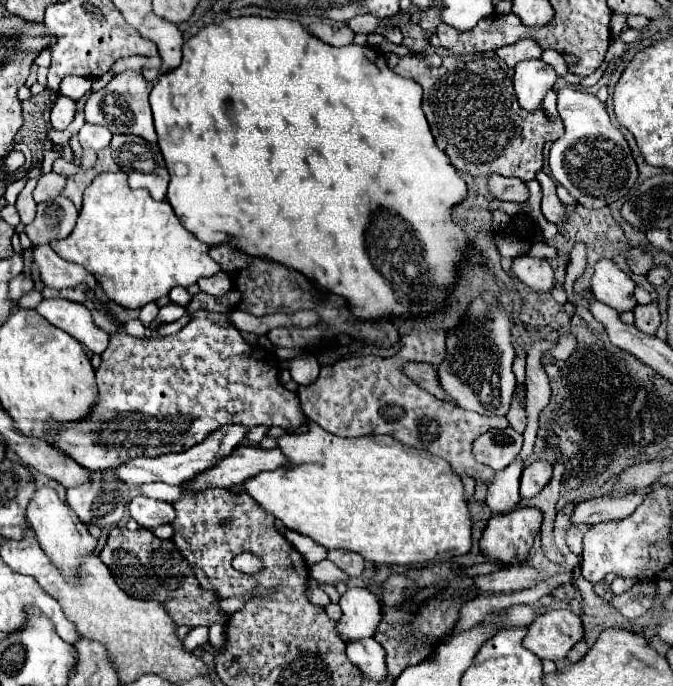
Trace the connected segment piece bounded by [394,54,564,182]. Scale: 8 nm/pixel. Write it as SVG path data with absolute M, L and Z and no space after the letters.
M414 54L402 56L394 72L412 78L422 86L422 110L436 144L446 152L460 174L478 176L498 172L530 182L536 172L542 170L544 142L564 136L564 124L560 118L548 118L542 108L536 112L524 112L524 108L520 108L512 80L490 56L470 62L444 56L440 68L430 68L420 54Z

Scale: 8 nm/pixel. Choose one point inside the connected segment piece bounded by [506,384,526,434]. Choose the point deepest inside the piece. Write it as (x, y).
(516, 415)

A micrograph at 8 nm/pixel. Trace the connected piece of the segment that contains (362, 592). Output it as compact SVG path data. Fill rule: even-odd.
M348 588L340 596L342 618L338 620L338 632L344 642L374 636L380 622L380 604L366 588Z

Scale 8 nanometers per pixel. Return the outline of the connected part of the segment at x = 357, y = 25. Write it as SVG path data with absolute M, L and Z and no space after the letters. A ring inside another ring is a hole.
M362 14L362 16L356 16L348 22L348 26L356 32L356 34L372 34L378 30L380 26L380 20L372 14Z

